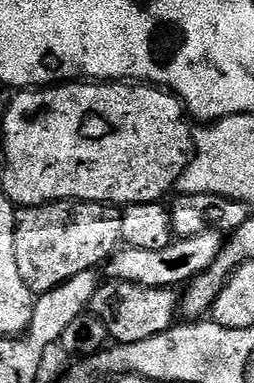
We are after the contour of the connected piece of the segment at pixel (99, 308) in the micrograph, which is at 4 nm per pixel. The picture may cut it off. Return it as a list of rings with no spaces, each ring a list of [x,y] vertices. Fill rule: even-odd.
[[[110,280],[99,283],[92,298],[89,311],[104,326],[108,326],[111,341],[120,344],[144,342],[144,338],[153,338],[173,328],[180,316],[180,296],[173,288],[145,288],[132,282]]]

